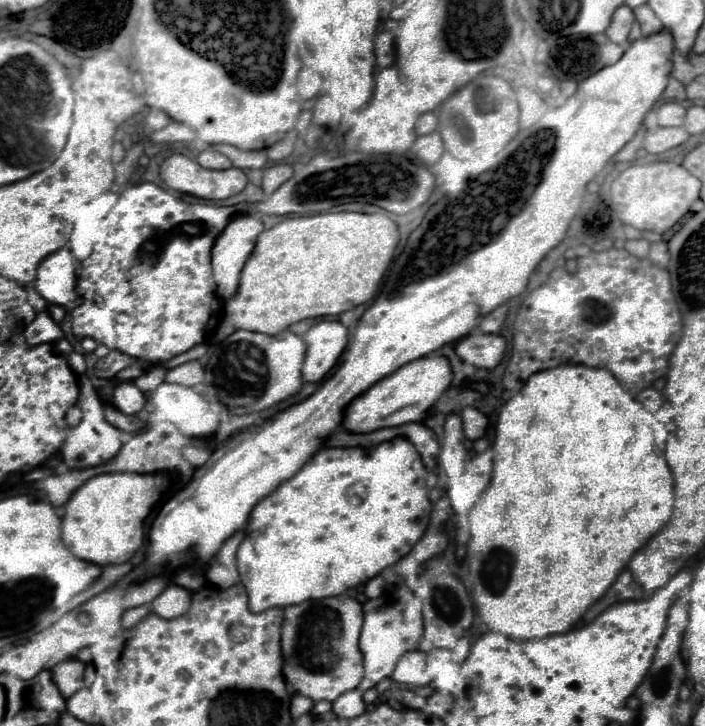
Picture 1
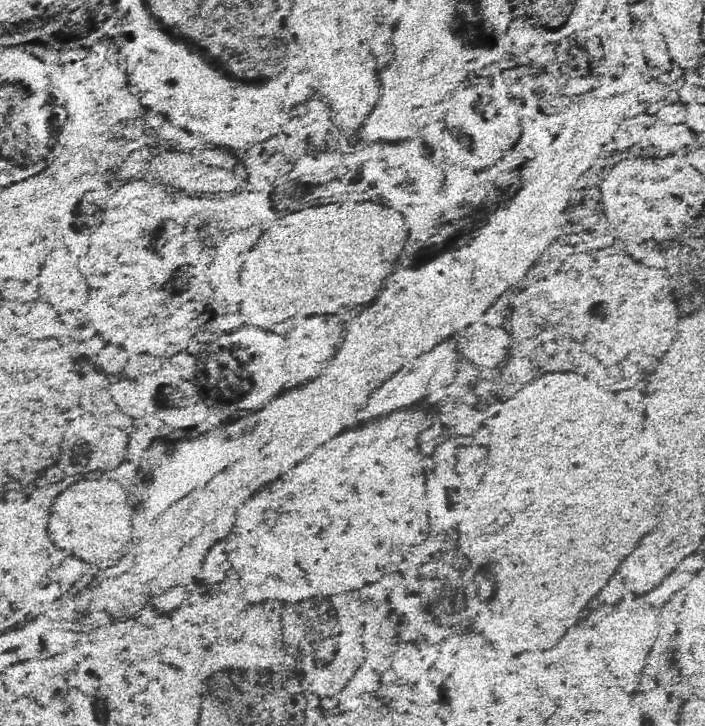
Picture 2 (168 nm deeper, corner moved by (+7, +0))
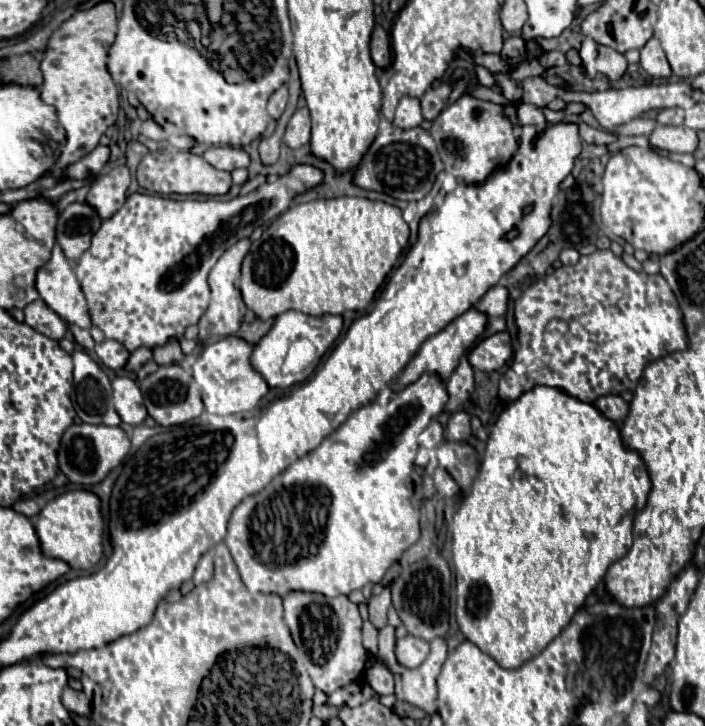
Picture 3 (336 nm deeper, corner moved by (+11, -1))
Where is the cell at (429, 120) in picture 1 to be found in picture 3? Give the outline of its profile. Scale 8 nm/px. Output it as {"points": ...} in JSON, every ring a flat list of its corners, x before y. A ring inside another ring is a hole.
{"points":[[402,98,398,108,396,108,396,116,394,122,398,128,416,128,422,124,422,112,420,112,420,100,418,98]]}

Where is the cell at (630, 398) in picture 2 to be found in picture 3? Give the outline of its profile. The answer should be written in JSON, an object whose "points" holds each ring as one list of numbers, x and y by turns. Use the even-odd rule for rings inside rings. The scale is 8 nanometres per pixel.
{"points":[[608,394,608,396,600,396,596,402,594,402,596,408,600,408,600,412,604,412,604,416,608,416,610,420,622,424,630,412,630,406,628,402,622,400,622,396,616,396,616,394]]}

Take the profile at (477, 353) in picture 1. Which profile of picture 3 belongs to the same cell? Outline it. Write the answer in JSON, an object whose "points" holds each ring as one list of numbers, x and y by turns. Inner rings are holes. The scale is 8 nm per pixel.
{"points":[[496,332,484,338,482,342,478,342,470,350,468,362,478,370,492,372,504,366,510,356,512,356,512,342,510,342,508,332]]}

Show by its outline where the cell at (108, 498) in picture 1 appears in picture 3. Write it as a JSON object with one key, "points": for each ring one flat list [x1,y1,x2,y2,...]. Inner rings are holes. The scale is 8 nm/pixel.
{"points":[[70,490,56,496,40,512,36,522,36,534,40,538,44,556,60,558,76,570,94,568,104,554,104,520,100,512,100,498,90,490]]}

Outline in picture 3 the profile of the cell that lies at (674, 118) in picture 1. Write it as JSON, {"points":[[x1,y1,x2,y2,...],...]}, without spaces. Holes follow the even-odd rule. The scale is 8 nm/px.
{"points":[[666,108,660,110,656,116,658,124,682,124,682,120,684,120,684,112,680,108]]}

